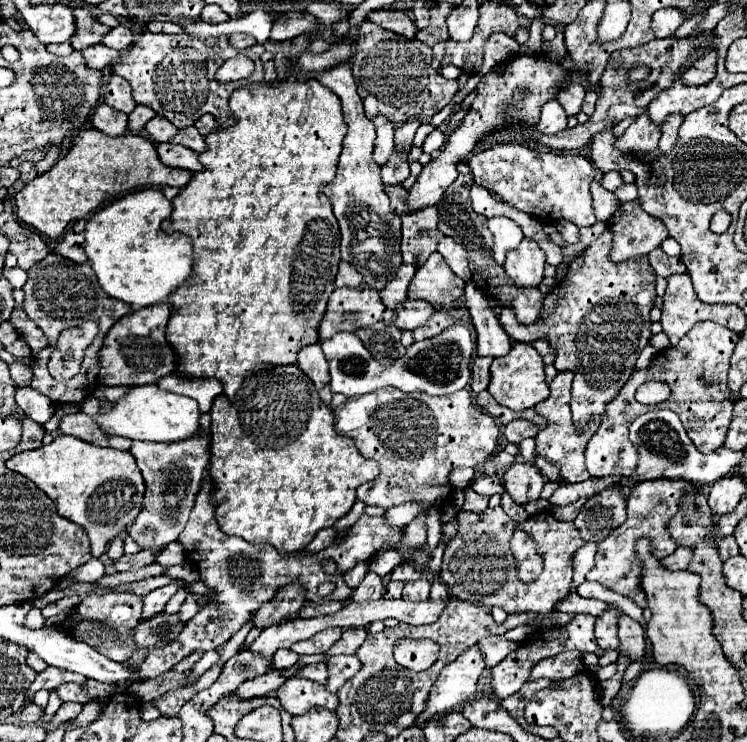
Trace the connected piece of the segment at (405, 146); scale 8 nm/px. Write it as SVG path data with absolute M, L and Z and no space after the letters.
M412 118L412 120L406 122L404 126L396 128L396 138L394 138L394 142L396 142L396 150L400 150L400 152L408 152L408 150L412 148L412 138L414 138L414 132L416 132L418 126L420 126L420 122L418 122L416 118Z

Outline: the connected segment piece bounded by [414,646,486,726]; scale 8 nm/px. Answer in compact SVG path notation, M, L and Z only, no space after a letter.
M478 646L468 648L464 654L460 654L452 664L448 664L440 676L436 678L426 708L422 714L418 714L416 726L424 726L428 720L432 720L436 714L446 714L452 710L464 708L470 700L478 696L476 682L482 670L486 668L484 658L478 650Z

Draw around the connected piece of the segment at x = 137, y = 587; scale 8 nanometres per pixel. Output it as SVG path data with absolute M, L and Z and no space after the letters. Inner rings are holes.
M156 576L156 578L146 578L146 580L140 580L140 582L132 582L132 584L122 584L122 586L116 586L114 590L128 590L128 592L136 592L136 594L148 594L154 588L162 586L162 584L168 584L170 580L172 578L168 578L168 576Z

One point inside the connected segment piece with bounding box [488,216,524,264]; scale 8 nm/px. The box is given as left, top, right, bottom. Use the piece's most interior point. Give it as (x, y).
(507, 235)

